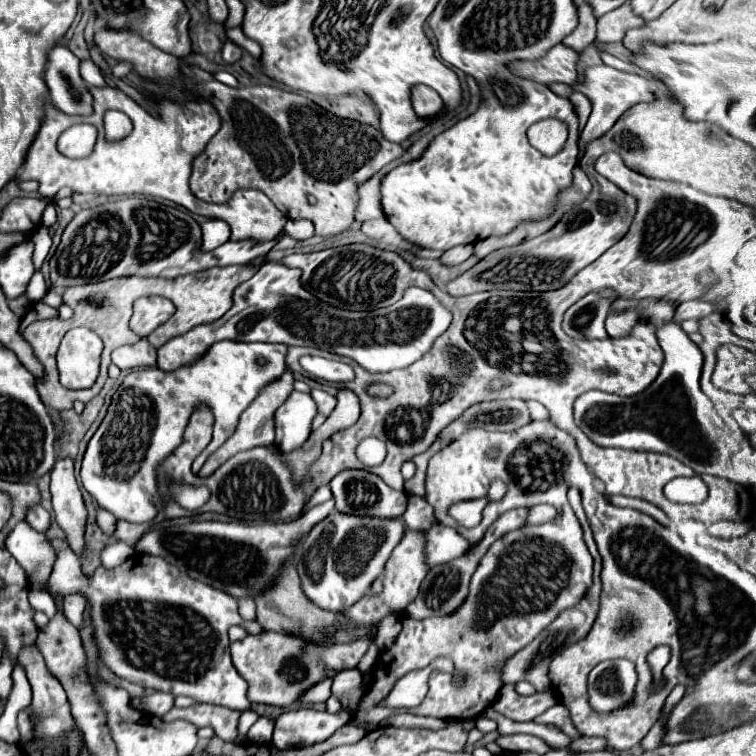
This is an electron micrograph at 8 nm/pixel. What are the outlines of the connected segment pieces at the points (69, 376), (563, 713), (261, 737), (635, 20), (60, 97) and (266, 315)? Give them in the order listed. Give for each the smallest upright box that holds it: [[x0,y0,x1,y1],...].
[[58,328,102,389],[534,703,580,739],[248,717,274,743],[598,3,644,43],[46,45,94,115],[158,261,452,373]]

